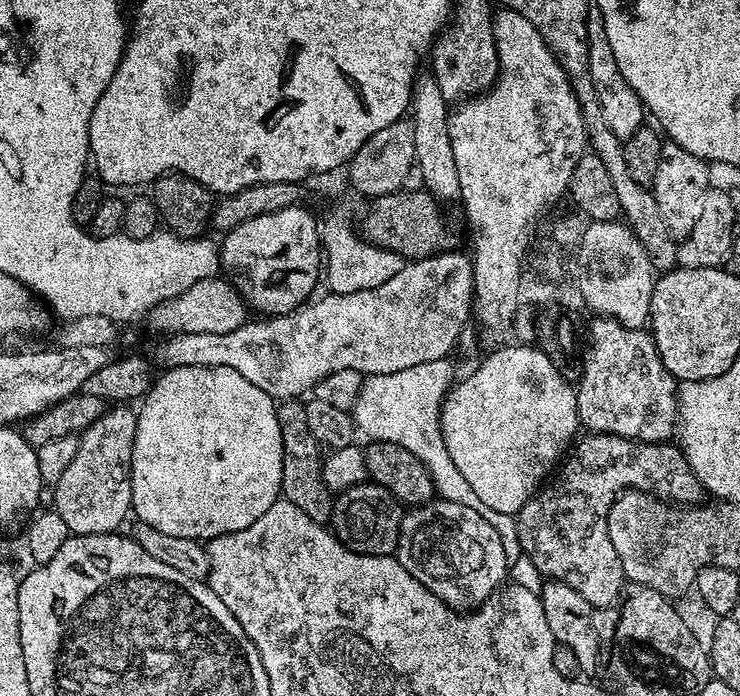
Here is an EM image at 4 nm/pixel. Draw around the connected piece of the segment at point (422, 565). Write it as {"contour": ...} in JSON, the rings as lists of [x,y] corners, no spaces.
{"contour":[[[433,498],[427,504],[409,507],[402,518],[402,526],[398,534],[398,546],[395,558],[430,594],[434,594],[443,604],[463,614],[471,612],[485,604],[496,589],[509,579],[510,566],[506,562],[506,550],[502,550],[502,538],[498,538],[498,530],[486,522],[478,514],[478,510],[470,510],[470,506],[462,506],[458,502]]]}

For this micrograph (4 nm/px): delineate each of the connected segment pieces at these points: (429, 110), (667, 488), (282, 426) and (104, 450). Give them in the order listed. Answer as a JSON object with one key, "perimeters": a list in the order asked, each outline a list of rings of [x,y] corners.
{"perimeters":[[[[431,73],[417,75],[412,85],[412,102],[410,105],[410,121],[413,126],[415,142],[416,168],[425,182],[425,189],[435,198],[447,202],[460,195],[458,186],[458,170],[455,165],[454,150],[450,147],[449,122],[450,108],[442,98],[436,79]]],[[[609,432],[584,435],[588,436],[581,435],[567,453],[563,461],[564,469],[555,473],[556,481],[552,485],[549,483],[541,487],[536,495],[528,499],[526,506],[522,506],[522,510],[516,513],[516,529],[521,553],[544,578],[557,580],[578,590],[578,594],[582,594],[582,598],[586,598],[586,602],[590,602],[593,609],[600,610],[607,604],[615,605],[621,599],[626,583],[622,562],[614,551],[614,542],[610,542],[608,533],[608,511],[616,497],[625,490],[635,490],[648,492],[659,500],[691,506],[701,503],[706,493],[692,473],[692,467],[688,465],[683,451],[675,443],[650,444],[647,440],[627,440],[624,436],[615,436]]],[[[299,399],[285,400],[277,407],[278,430],[282,430],[282,482],[280,491],[302,514],[310,514],[312,520],[327,525],[332,519],[333,493],[322,482],[322,445],[310,434],[306,422],[306,410]]],[[[112,406],[90,426],[79,435],[80,445],[78,454],[66,466],[62,478],[54,486],[56,492],[52,496],[54,511],[62,516],[66,522],[69,533],[73,536],[85,536],[86,534],[106,534],[115,532],[121,526],[127,516],[132,512],[132,455],[134,454],[134,438],[136,437],[137,413],[132,412],[128,406]]]]}

